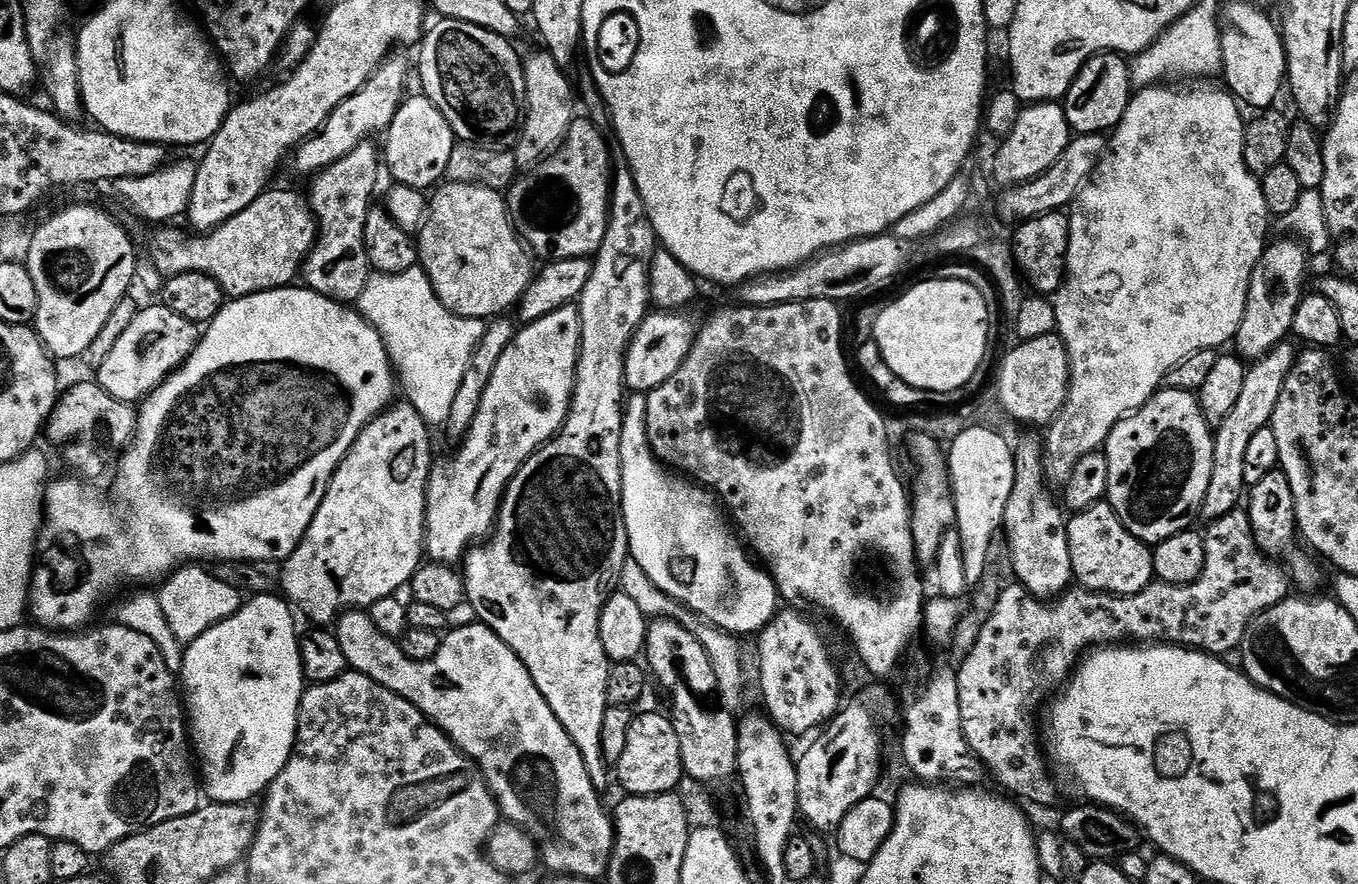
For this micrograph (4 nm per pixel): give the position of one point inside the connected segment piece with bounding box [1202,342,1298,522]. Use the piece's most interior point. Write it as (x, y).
(1265, 378)

